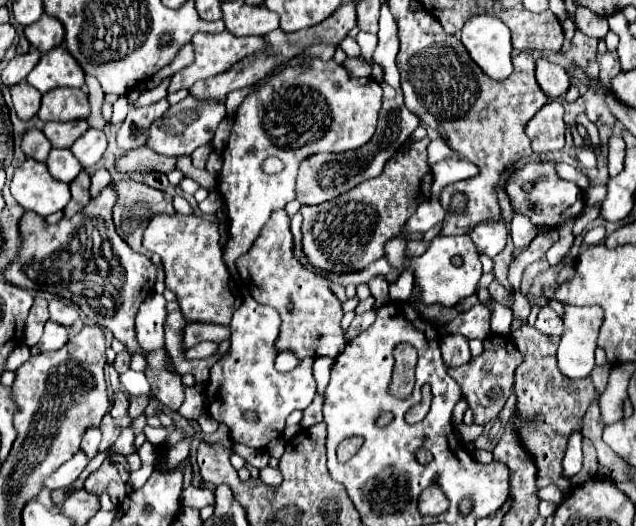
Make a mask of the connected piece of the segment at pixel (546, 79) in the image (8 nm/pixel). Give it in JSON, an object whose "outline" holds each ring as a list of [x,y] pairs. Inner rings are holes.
{"outline":[[[543,58],[537,60],[537,70],[535,70],[535,76],[537,76],[537,82],[541,86],[541,90],[551,98],[561,98],[567,88],[571,86],[571,76],[565,72],[565,68],[553,64],[553,62],[547,62]]]}

